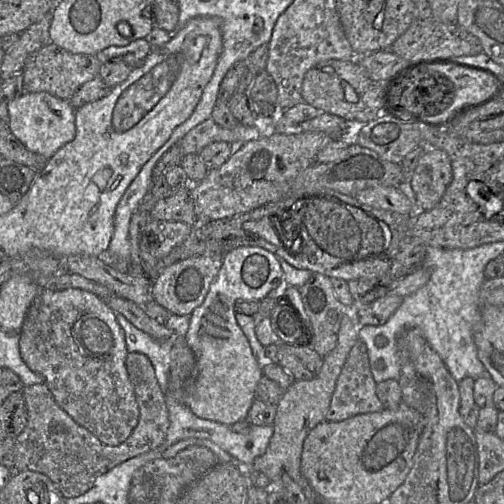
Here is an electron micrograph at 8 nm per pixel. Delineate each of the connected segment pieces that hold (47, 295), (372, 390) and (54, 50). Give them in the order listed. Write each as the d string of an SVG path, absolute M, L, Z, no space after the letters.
M41 289L32 301L22 327L19 331L19 351L22 360L35 373L42 375L45 382L24 386L24 395L28 419L24 430L16 437L16 458L10 468L11 476L23 471L35 471L46 475L59 489L65 499L83 495L90 490L96 479L119 464L156 449L164 443L170 425L165 395L159 387L154 368L150 360L142 353L128 353L125 334L116 321L115 312L93 293L81 289Z
M358 340L352 347L347 360L337 379L325 420L340 422L358 414L379 412L385 407L376 394L377 383L373 378L367 347L364 342Z
M50 42L27 58L21 72L23 88L25 92L47 92L57 98L70 100L81 85L98 77L101 65L96 55L72 53Z

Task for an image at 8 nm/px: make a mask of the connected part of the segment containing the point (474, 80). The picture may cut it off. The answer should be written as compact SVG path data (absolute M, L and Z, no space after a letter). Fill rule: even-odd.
M425 64L415 68L443 74L451 80L455 87L454 99L449 107L438 115L424 116L426 120L431 122L446 121L463 108L486 99L495 90L495 82L492 77L457 64Z

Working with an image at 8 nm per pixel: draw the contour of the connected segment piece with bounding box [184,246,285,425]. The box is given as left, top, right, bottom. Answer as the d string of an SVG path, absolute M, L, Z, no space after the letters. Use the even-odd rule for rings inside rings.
M250 246L228 252L203 303L190 315L185 339L194 353L196 364L185 390L184 404L199 418L225 425L246 420L263 370L236 321L235 303L260 302L272 290L285 286L284 273L275 255Z

